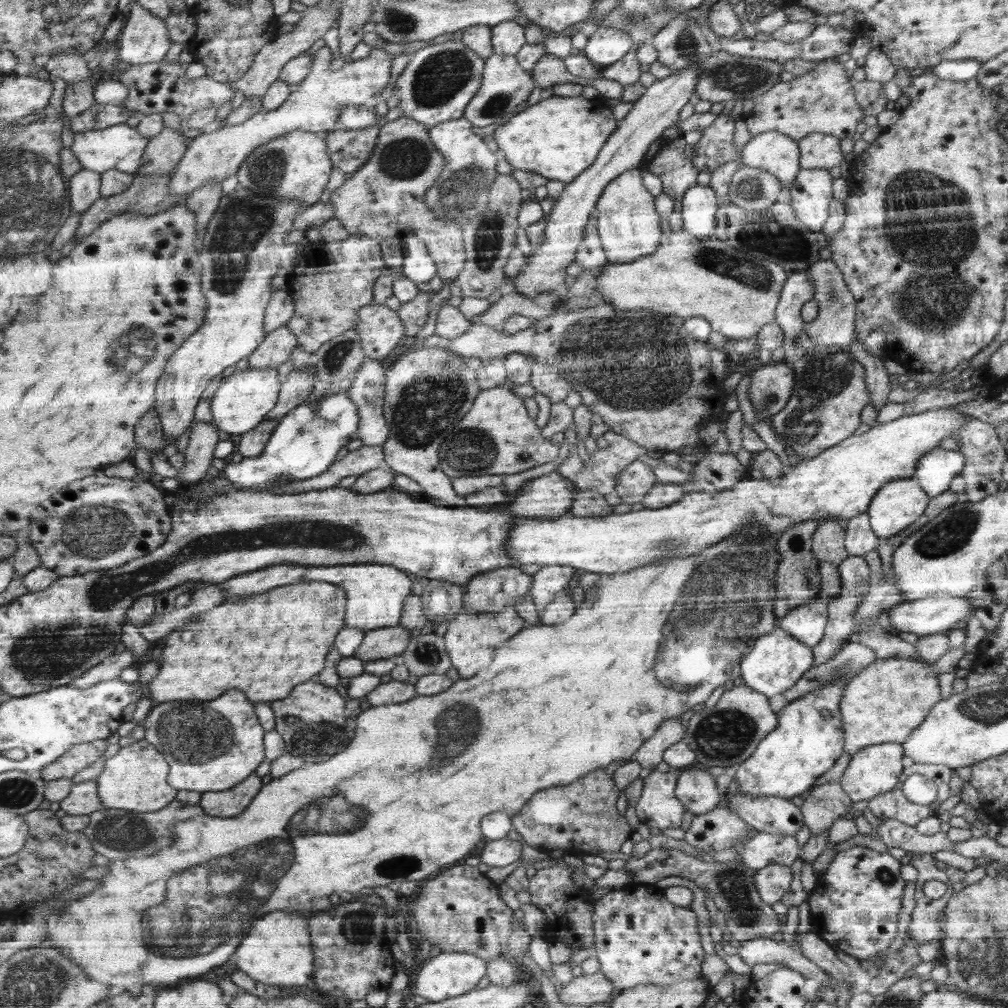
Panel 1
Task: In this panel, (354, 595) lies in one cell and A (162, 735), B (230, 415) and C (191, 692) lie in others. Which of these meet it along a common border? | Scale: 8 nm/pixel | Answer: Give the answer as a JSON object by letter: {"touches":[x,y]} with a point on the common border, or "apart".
{"A":"apart","B":"apart","C":{"touches":[338,586]}}

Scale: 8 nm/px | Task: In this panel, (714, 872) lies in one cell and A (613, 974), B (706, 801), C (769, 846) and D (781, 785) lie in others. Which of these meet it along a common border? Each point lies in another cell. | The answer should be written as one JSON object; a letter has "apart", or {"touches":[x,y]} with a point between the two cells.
{"A":{"touches":[641,882]},"B":"apart","C":{"touches":[745,864]},"D":"apart"}

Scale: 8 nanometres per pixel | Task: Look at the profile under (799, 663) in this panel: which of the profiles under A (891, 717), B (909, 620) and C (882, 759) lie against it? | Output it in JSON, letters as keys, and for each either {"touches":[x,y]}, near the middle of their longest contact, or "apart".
{"A":"apart","B":"apart","C":"apart"}

